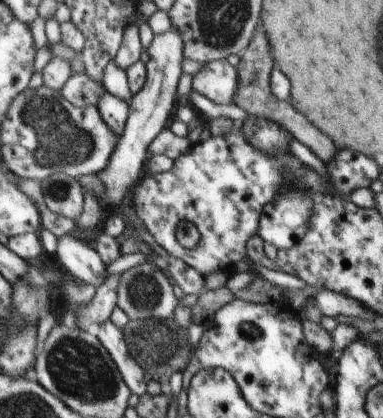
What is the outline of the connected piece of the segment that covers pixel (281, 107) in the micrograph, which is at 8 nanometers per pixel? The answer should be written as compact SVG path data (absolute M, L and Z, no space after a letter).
M259 29L259 31L255 31L253 41L249 43L247 49L245 49L240 56L239 64L236 65L238 88L233 96L232 103L237 105L237 107L241 107L248 115L266 117L267 119L279 123L279 125L282 125L286 130L289 130L297 141L309 147L324 164L330 164L338 152L337 147L333 145L333 141L331 141L327 135L323 135L323 133L321 133L317 127L313 127L301 113L297 113L291 103L279 101L272 94L271 86L269 85L271 69L273 69L271 47L269 47L269 41L267 41L265 31Z

